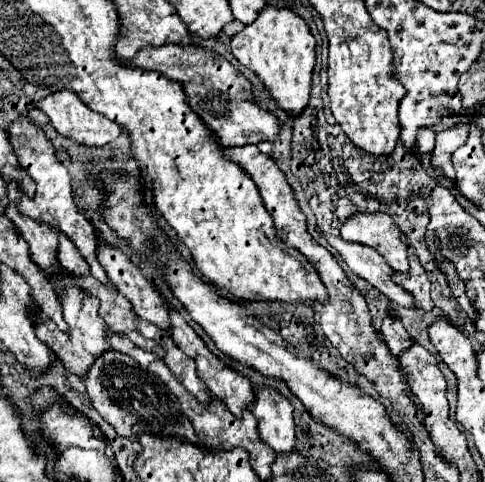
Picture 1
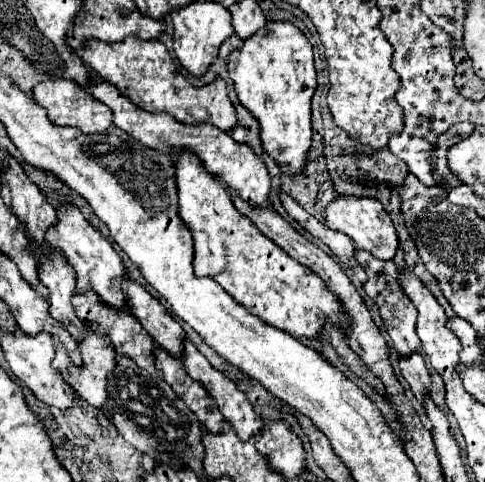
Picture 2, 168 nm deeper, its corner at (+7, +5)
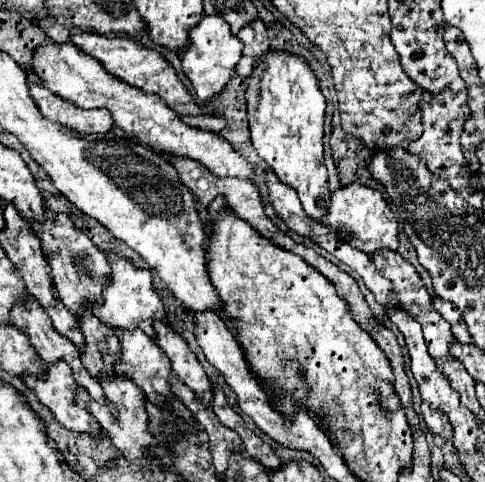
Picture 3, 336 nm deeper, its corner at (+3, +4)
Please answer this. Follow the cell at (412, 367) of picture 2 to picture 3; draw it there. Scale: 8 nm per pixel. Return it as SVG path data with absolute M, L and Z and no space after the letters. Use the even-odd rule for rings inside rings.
M421 402L421 414L423 414L423 420L427 424L427 428L433 432L433 434L443 434L447 440L451 440L453 436L453 428L447 420L447 414L441 414L441 410L429 410L429 402Z

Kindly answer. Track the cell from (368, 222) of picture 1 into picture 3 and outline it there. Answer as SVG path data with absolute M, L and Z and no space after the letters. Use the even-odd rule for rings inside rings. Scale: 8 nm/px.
M349 184L349 186L339 188L331 196L331 204L325 216L327 216L327 224L337 232L337 236L353 248L359 248L367 254L375 254L383 248L389 248L389 250L399 248L397 218L387 206L385 198L373 188L367 188L361 184Z

